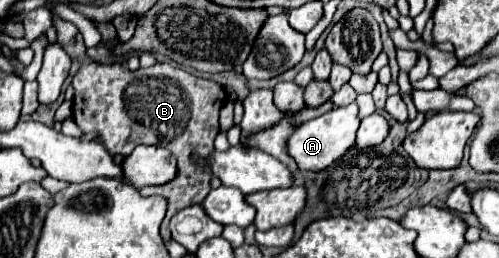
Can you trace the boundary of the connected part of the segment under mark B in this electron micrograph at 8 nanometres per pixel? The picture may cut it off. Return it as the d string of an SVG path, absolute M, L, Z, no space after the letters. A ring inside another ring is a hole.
M54 16L54 26L58 30L58 42L62 44L62 48L70 54L70 58L80 62L80 70L76 72L76 76L72 78L72 86L74 86L74 106L72 106L72 118L78 124L78 128L84 134L96 134L94 140L102 142L106 146L106 150L114 156L114 154L129 155L138 145L160 144L162 148L170 150L178 162L178 170L174 180L162 184L162 186L148 186L142 188L140 194L142 196L152 196L152 194L160 194L168 198L168 212L166 218L160 226L160 235L166 241L172 240L172 234L169 230L169 223L174 214L180 208L186 208L188 204L196 204L202 202L208 192L210 192L210 172L198 172L198 168L194 168L194 162L190 162L190 152L194 148L198 148L198 152L210 152L214 148L214 138L220 132L218 128L218 114L220 108L224 106L224 102L228 100L228 92L224 90L222 84L214 82L214 80L206 80L206 78L198 78L192 76L188 72L184 72L182 68L174 68L166 62L156 62L150 68L138 68L138 70L128 70L124 64L100 64L94 62L88 54L86 54L86 46L82 42L82 36L78 32L78 28L72 22L64 22L60 18Z

